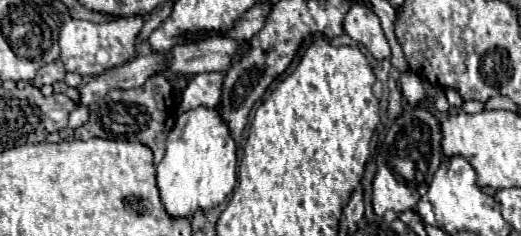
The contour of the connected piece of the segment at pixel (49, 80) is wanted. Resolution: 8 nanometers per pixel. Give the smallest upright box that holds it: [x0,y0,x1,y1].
[32,60,64,88]

